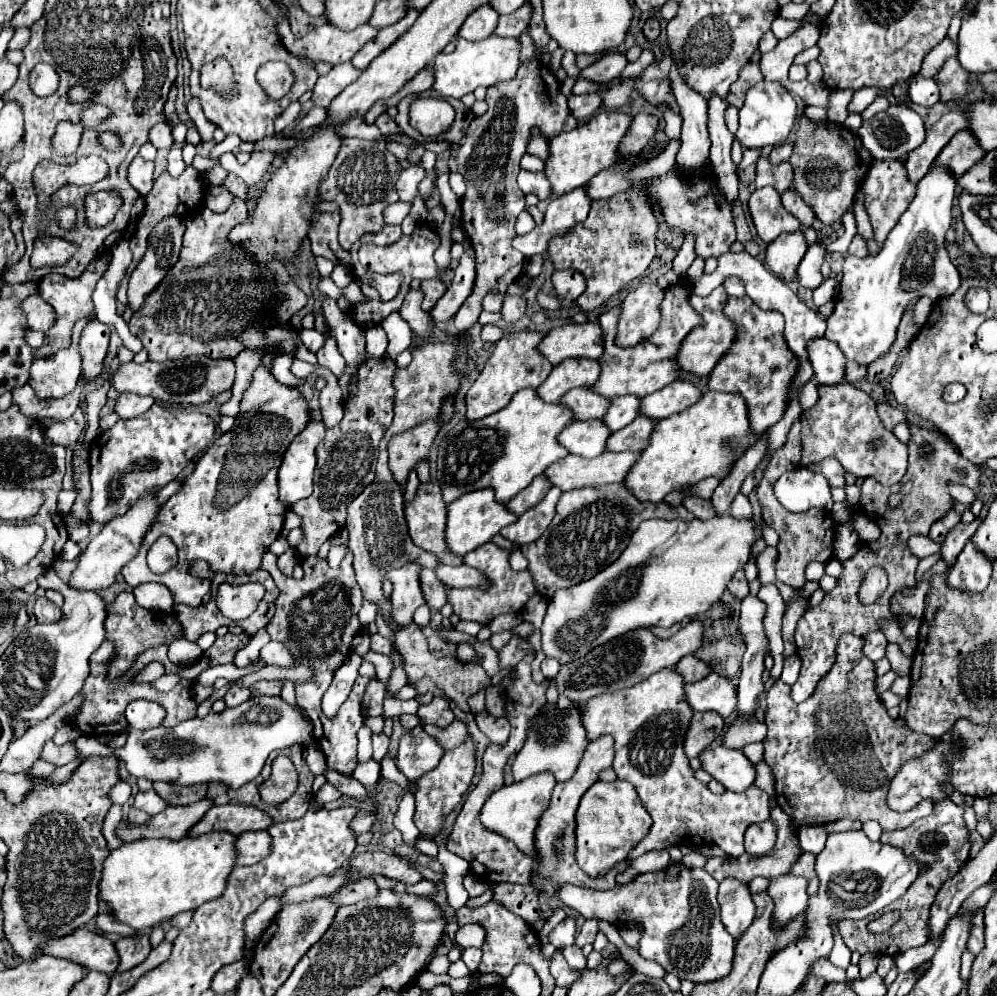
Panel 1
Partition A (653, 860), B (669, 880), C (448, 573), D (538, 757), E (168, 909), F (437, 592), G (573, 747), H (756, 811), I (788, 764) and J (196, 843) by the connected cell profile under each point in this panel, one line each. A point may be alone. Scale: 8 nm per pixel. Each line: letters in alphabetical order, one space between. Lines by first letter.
A
B
C
D G
E J
F
H
I

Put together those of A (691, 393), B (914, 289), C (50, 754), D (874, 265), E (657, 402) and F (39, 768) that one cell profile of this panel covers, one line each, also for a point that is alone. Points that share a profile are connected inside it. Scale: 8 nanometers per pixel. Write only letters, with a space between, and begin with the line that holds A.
A E
B D
C
F

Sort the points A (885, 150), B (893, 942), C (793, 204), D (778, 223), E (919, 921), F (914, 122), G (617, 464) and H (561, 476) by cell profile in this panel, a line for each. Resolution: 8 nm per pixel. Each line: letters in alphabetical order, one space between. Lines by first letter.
A F
B E
C
D
G H

